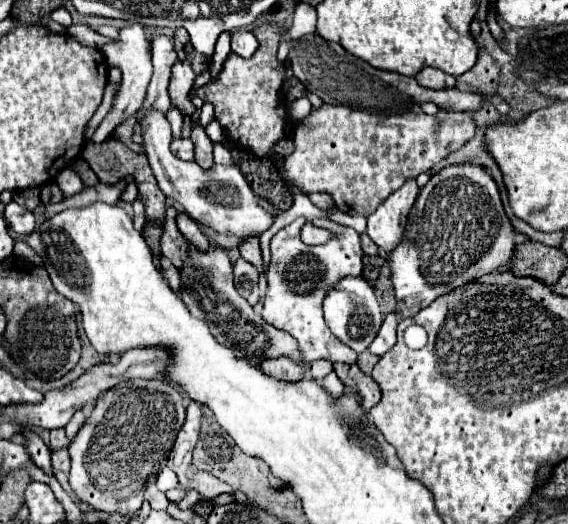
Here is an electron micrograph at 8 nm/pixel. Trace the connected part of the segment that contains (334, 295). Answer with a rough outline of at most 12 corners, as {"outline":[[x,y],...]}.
{"outline":[[340,280],[324,300],[324,320],[358,354],[382,324],[372,286]]}

